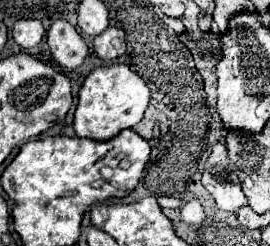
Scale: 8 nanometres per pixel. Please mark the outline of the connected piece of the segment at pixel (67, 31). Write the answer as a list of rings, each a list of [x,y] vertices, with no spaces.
[[[56,20],[46,34],[46,42],[54,60],[68,70],[80,66],[88,56],[88,46],[84,38],[68,20]]]

